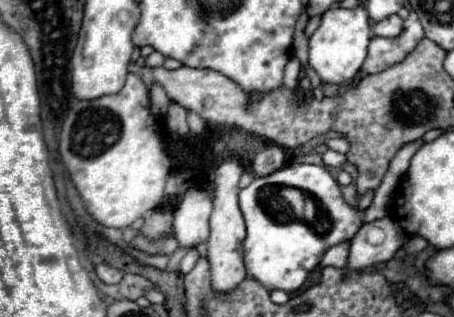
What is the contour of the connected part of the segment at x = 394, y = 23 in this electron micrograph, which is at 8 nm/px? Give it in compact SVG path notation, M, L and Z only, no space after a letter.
M393 14L373 26L375 36L399 36L401 30L403 30L403 20L397 14Z

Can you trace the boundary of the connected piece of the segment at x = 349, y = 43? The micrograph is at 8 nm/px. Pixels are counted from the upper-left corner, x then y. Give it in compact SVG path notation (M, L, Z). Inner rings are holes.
M363 6L353 10L329 8L321 16L319 28L309 38L309 64L315 68L315 72L323 82L329 84L351 82L359 74L367 58L369 40L371 40L371 24L369 24L367 10Z

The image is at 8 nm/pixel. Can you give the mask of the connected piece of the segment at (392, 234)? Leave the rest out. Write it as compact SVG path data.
M389 216L375 222L367 222L351 238L347 266L343 270L355 272L367 266L375 266L379 262L387 262L395 256L403 242L405 236L401 228Z

